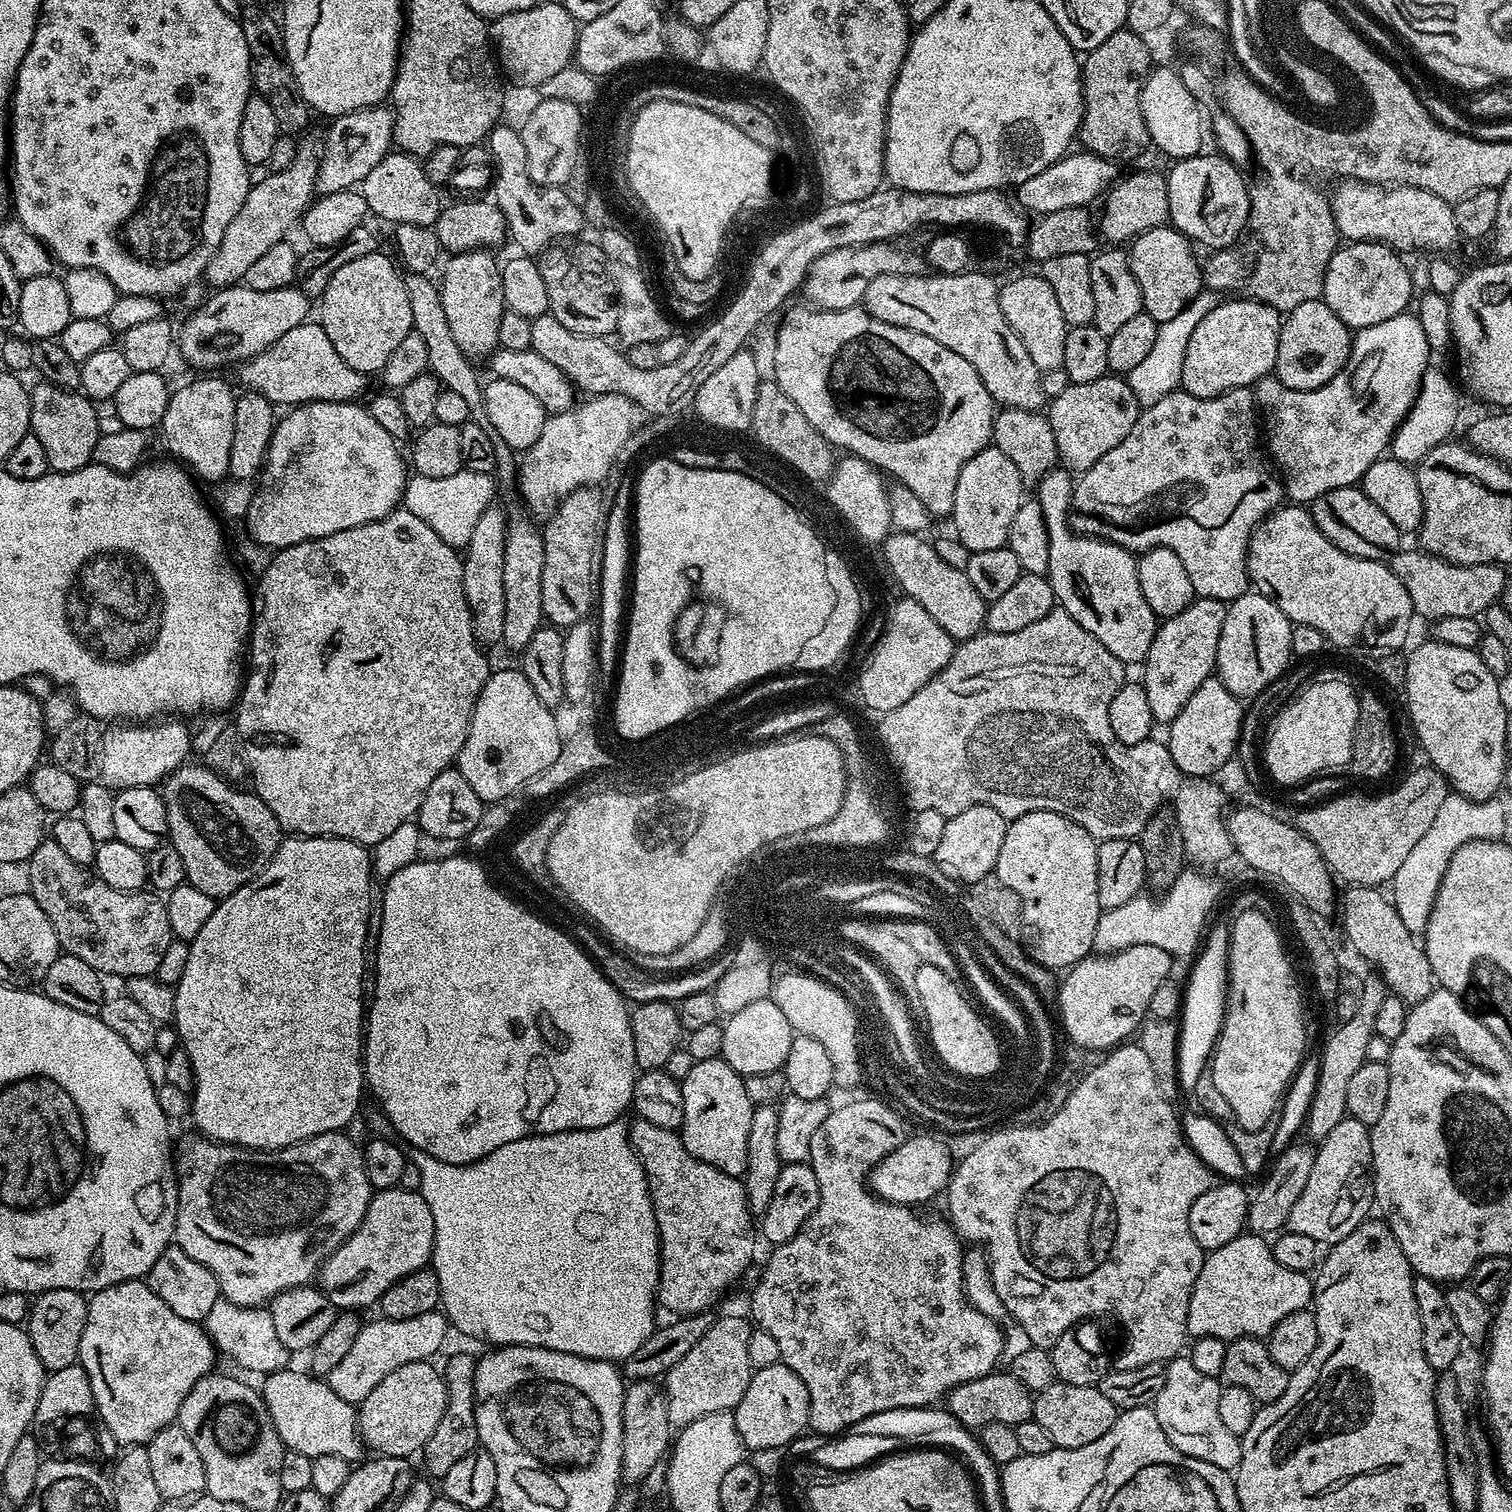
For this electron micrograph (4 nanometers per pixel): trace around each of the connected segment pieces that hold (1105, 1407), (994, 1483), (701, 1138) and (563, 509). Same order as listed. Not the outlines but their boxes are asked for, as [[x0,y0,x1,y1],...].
[[1032,1382,1118,1448],[850,1406,1000,1494],[679,1056,753,1178],[542,486,606,630]]

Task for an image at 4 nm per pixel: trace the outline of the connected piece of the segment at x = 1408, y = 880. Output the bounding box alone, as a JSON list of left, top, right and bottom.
[1390,792,1506,935]

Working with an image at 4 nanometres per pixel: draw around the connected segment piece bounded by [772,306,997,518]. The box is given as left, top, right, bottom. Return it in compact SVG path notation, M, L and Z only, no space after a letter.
M860 306L842 310L791 308L783 313L784 325L777 330L776 345L772 348L772 372L776 375L773 376L774 383L784 391L786 398L790 398L790 402L794 402L794 406L798 406L798 410L802 410L802 414L806 414L806 422L810 422L810 426L814 426L814 430L818 430L818 434L822 434L822 438L827 440L833 449L862 458L881 473L889 477L892 475L891 479L895 483L905 484L910 490L914 490L915 496L922 502L922 506L926 506L933 518L951 517L954 490L958 486L958 474L962 466L966 466L966 462L970 462L974 454L992 444L992 419L996 416L997 409L994 407L990 390L986 390L986 386L982 386L982 378L978 378L978 370L974 370L974 366L966 362L966 358L954 354L954 350L946 350L942 342L934 342L934 338L926 338L926 334L918 334L902 326L878 322L878 318L874 318Z

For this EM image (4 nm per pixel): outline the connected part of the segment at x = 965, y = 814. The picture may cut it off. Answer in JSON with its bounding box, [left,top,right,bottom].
[934,804,1009,886]

